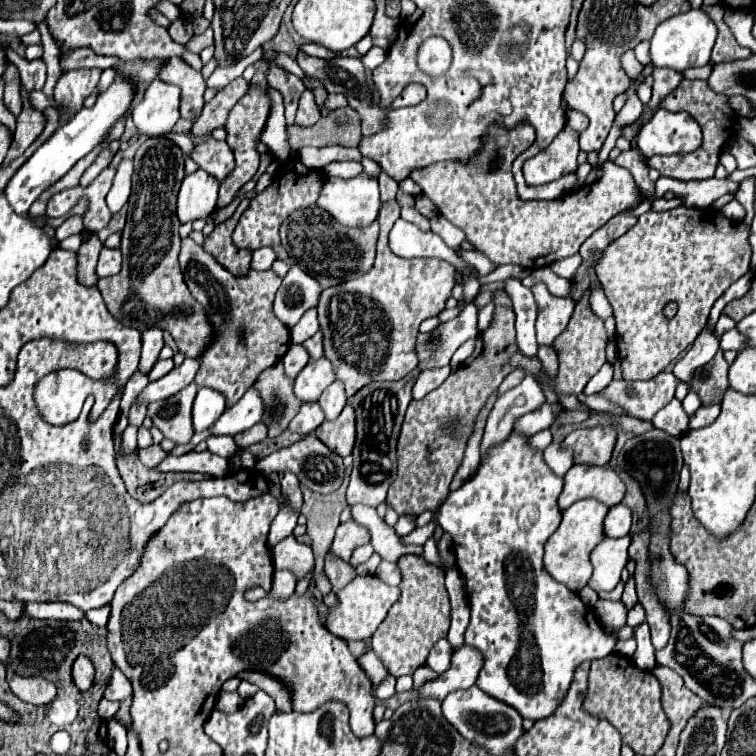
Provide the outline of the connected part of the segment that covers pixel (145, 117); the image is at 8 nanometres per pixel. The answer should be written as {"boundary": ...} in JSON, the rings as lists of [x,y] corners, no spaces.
{"boundary":[[[155,79],[147,87],[145,99],[131,113],[139,135],[155,137],[173,129],[179,119],[179,93],[179,87],[161,79]]]}

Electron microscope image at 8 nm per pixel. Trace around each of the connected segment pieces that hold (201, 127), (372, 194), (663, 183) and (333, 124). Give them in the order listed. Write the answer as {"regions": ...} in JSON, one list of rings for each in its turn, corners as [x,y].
{"regions":[[[[243,77],[233,79],[227,87],[223,87],[201,111],[199,119],[193,123],[193,137],[197,139],[205,139],[211,135],[213,129],[217,127],[225,127],[227,115],[231,111],[231,107],[249,91],[249,83]]],[[[365,173],[353,179],[327,177],[321,193],[317,205],[345,227],[367,227],[377,219],[379,185]]],[[[659,177],[655,181],[655,195],[651,197],[661,199],[667,191],[673,191],[675,197],[683,201],[685,207],[697,207],[697,209],[707,209],[715,199],[729,191],[737,191],[737,183],[729,179],[703,179],[703,183],[681,183],[681,179],[667,179]]],[[[345,105],[341,109],[329,111],[329,115],[321,117],[311,129],[287,127],[287,137],[289,137],[289,147],[293,151],[305,145],[357,147],[361,137],[361,119],[353,107]]]]}

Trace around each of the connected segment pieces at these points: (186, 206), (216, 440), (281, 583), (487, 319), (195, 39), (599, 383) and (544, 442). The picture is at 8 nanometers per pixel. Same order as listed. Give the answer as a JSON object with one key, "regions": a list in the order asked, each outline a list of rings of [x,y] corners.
{"regions":[[[[197,169],[191,175],[185,175],[177,199],[177,217],[181,223],[205,219],[217,203],[219,181],[207,171]]],[[[213,435],[207,439],[209,451],[221,455],[221,457],[231,457],[239,451],[239,445],[235,443],[233,435]]],[[[277,571],[273,575],[273,591],[271,595],[279,601],[289,599],[289,595],[293,595],[295,591],[295,575],[289,571]]],[[[487,303],[485,307],[479,309],[479,331],[483,331],[483,329],[491,323],[491,319],[493,319],[493,309],[495,309],[493,303]]],[[[211,27],[205,31],[205,33],[201,33],[201,35],[193,35],[187,43],[185,43],[185,49],[187,51],[191,51],[191,53],[201,53],[205,47],[209,47],[209,45],[213,45],[213,31],[211,31]]],[[[605,363],[603,367],[601,367],[601,371],[587,383],[587,387],[585,387],[585,395],[593,395],[593,393],[597,393],[601,387],[605,387],[609,381],[613,379],[613,365],[611,363]]],[[[545,429],[545,431],[539,431],[539,433],[531,435],[529,437],[529,445],[535,447],[535,449],[539,449],[539,451],[545,451],[551,445],[551,431]]]]}

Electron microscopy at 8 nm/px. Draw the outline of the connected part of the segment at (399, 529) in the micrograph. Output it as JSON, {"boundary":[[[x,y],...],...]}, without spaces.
{"boundary":[[[399,515],[397,523],[395,523],[395,533],[397,535],[407,535],[411,529],[415,529],[415,515]]]}

